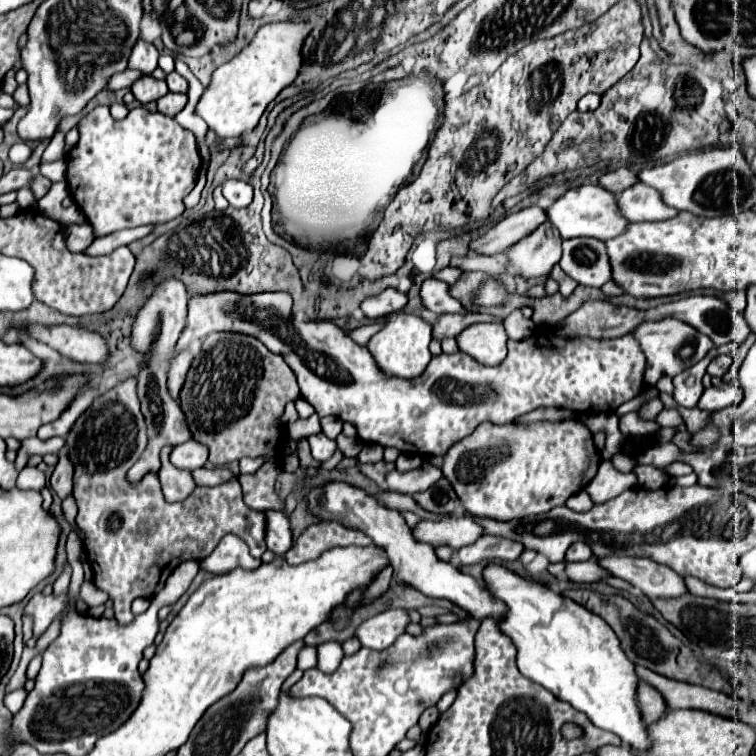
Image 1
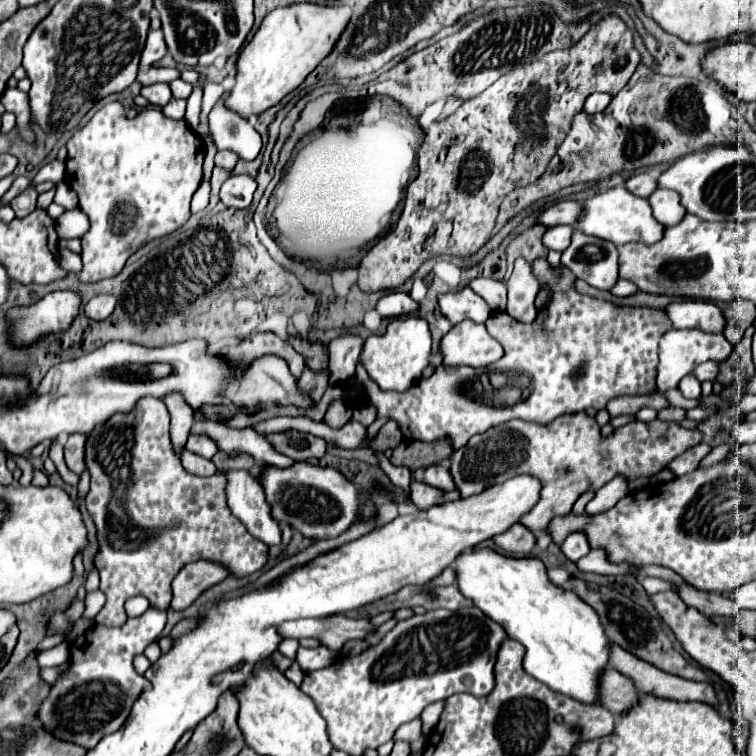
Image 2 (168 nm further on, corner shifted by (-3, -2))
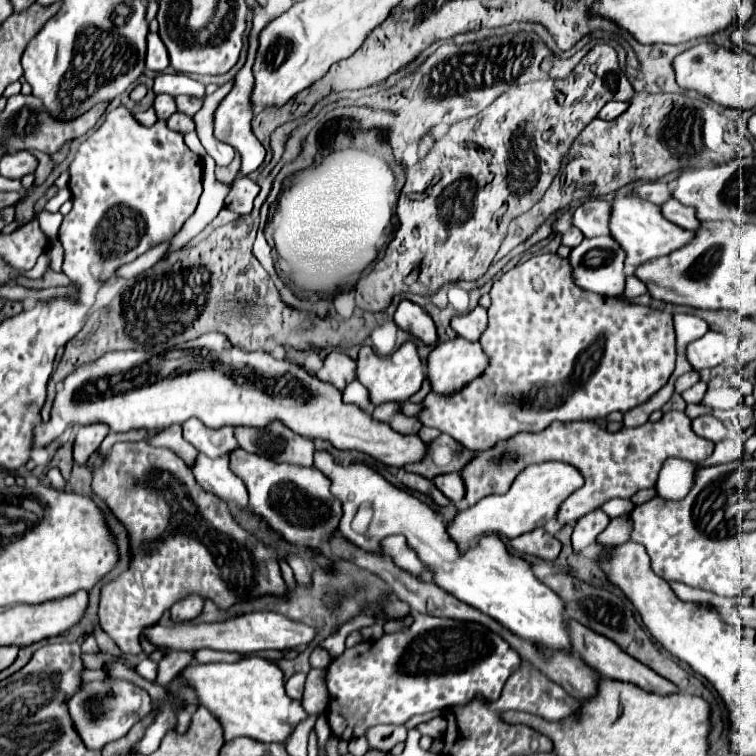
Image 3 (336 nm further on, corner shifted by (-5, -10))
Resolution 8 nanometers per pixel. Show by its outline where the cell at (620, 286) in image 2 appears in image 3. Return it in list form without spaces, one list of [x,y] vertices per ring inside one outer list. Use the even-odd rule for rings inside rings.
[[[628,275],[626,277],[626,289],[624,289],[624,295],[628,299],[634,299],[638,295],[644,295],[646,293],[646,285],[642,279],[638,279],[636,275]]]

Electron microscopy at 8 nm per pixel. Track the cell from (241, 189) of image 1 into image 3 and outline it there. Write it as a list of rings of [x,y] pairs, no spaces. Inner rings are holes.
[[[240,177],[234,181],[234,187],[228,193],[224,207],[238,215],[246,215],[252,211],[252,203],[258,193],[260,193],[260,187],[256,181],[248,179],[248,177]]]

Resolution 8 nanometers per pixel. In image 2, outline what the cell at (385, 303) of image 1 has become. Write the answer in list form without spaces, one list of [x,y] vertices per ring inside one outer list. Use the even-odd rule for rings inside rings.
[[[394,291],[390,295],[384,295],[378,305],[376,305],[376,311],[386,317],[386,319],[392,319],[392,317],[400,317],[400,315],[408,315],[416,309],[416,301],[410,299],[408,293],[400,293],[400,291]]]

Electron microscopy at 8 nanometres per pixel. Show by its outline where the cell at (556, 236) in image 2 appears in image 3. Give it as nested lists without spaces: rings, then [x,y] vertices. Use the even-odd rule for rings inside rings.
[[[570,227],[570,229],[568,229],[564,235],[562,235],[562,245],[576,247],[576,245],[580,245],[580,243],[582,243],[582,239],[584,239],[582,231],[580,231],[578,227]]]

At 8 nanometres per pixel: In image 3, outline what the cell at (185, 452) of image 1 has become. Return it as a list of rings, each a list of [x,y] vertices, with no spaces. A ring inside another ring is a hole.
[[[188,419],[182,423],[182,435],[186,441],[190,441],[200,453],[208,457],[222,457],[236,449],[236,439],[232,433],[232,427],[222,429],[210,429],[204,427],[198,419]]]

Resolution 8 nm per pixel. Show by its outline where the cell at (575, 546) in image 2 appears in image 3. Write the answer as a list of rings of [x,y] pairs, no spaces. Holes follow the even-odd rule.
[[[594,509],[594,511],[586,513],[584,517],[580,517],[576,521],[576,527],[572,533],[574,549],[582,551],[584,547],[592,545],[596,541],[596,537],[606,529],[608,523],[610,523],[610,517],[602,509]]]

